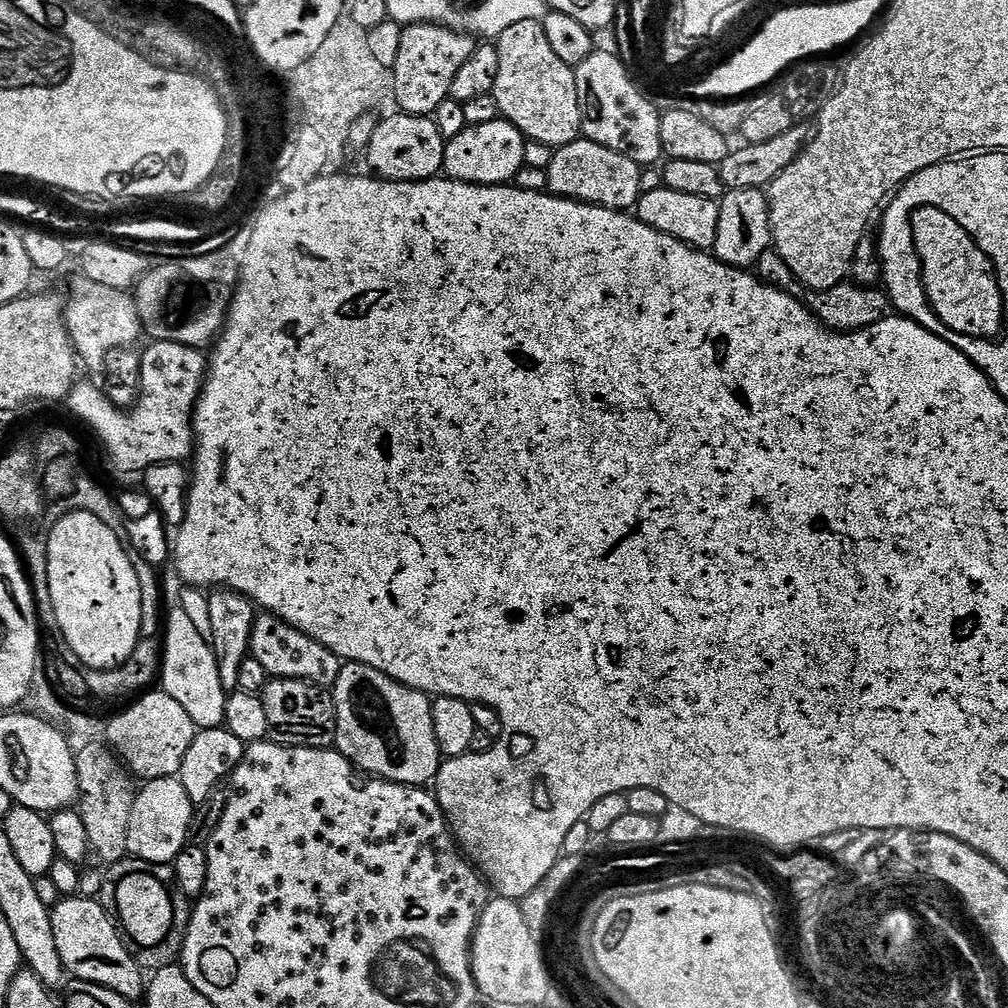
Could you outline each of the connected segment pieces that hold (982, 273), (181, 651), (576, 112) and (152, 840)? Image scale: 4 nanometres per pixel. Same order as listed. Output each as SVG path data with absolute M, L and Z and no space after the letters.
M940 207L916 208L911 216L911 230L928 302L945 329L953 335L997 339L1004 322L1006 300L1001 294L995 261L987 249L978 246L966 228Z
M173 608L169 616L167 613L166 623L162 628L162 690L170 698L174 698L174 702L178 702L178 706L182 706L186 714L190 714L197 729L221 727L225 723L229 693L222 686L212 645L198 634L193 620L189 619L183 608Z
M539 20L514 22L510 30L506 30L498 38L498 82L492 95L495 96L503 119L518 126L520 132L533 144L545 144L553 150L566 146L570 142L581 139L584 126L584 109L580 106L576 73L573 65L562 62L558 54L554 54L550 41L546 39L546 30Z
M176 776L150 780L143 787L137 791L134 811L130 813L128 856L137 856L138 861L145 864L171 865L189 843L188 831L194 811L192 799Z

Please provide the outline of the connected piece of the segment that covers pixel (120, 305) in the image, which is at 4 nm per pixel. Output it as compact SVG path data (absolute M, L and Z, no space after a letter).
M85 278L72 288L72 297L69 295L64 309L64 320L68 323L68 333L77 353L88 364L103 365L106 354L115 347L133 347L144 327L136 301L127 291L111 289Z

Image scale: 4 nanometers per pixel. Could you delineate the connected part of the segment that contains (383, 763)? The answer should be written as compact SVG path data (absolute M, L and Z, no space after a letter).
M345 663L338 674L338 682L333 684L331 689L332 700L336 703L336 717L338 718L338 730L336 731L336 743L334 745L337 752L341 752L344 757L351 762L353 769L369 772L367 775L372 778L388 780L392 784L411 784L413 786L428 786L433 783L442 766L442 757L438 738L434 738L434 718L432 717L432 700L427 695L413 688L408 688L400 684L394 678L382 674L382 670L374 670L374 666L365 664Z

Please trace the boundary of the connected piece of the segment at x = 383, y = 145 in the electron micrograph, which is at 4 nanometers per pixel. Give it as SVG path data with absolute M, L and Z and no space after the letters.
M395 114L381 119L374 130L374 138L370 138L366 149L368 164L373 173L381 180L397 180L398 182L414 182L415 180L430 180L441 175L444 167L444 135L438 130L432 116L409 116Z

